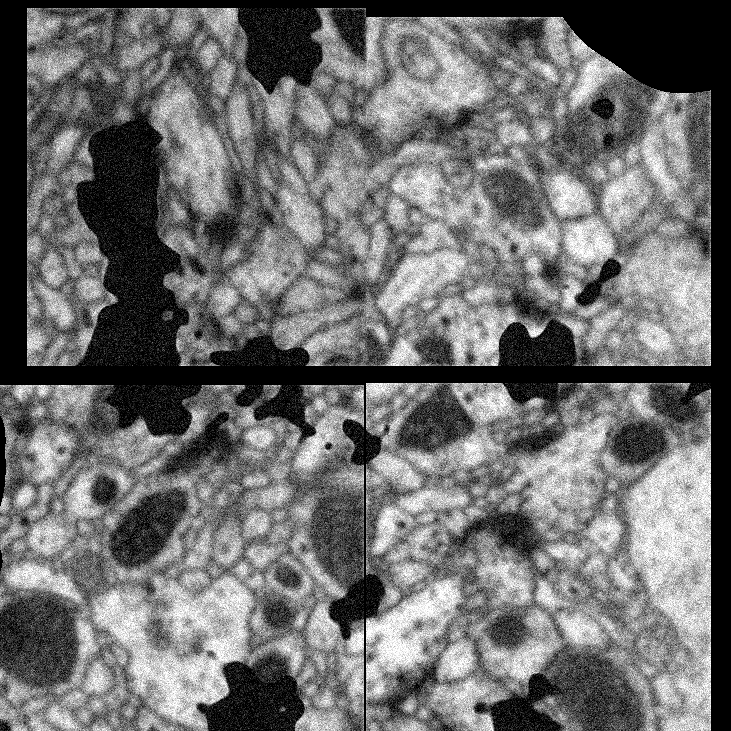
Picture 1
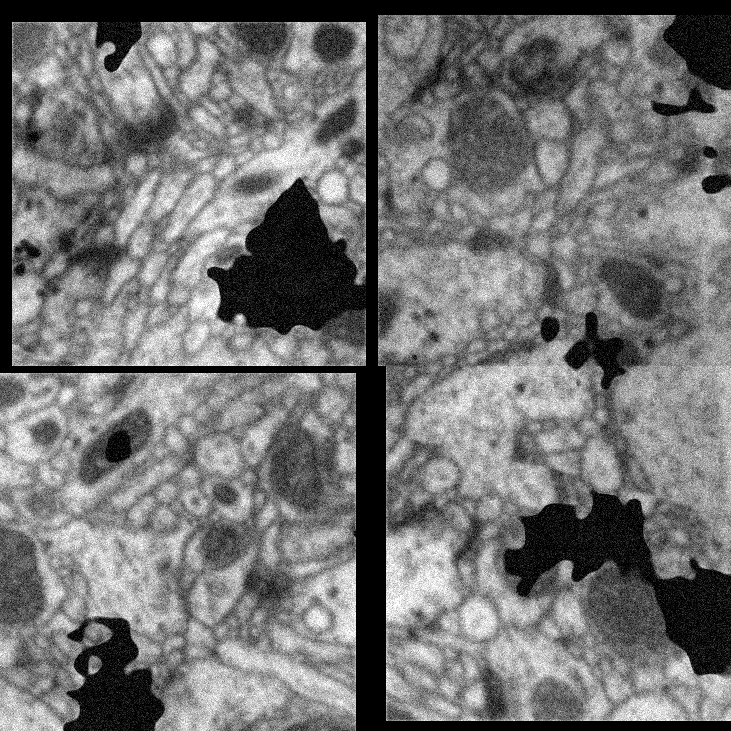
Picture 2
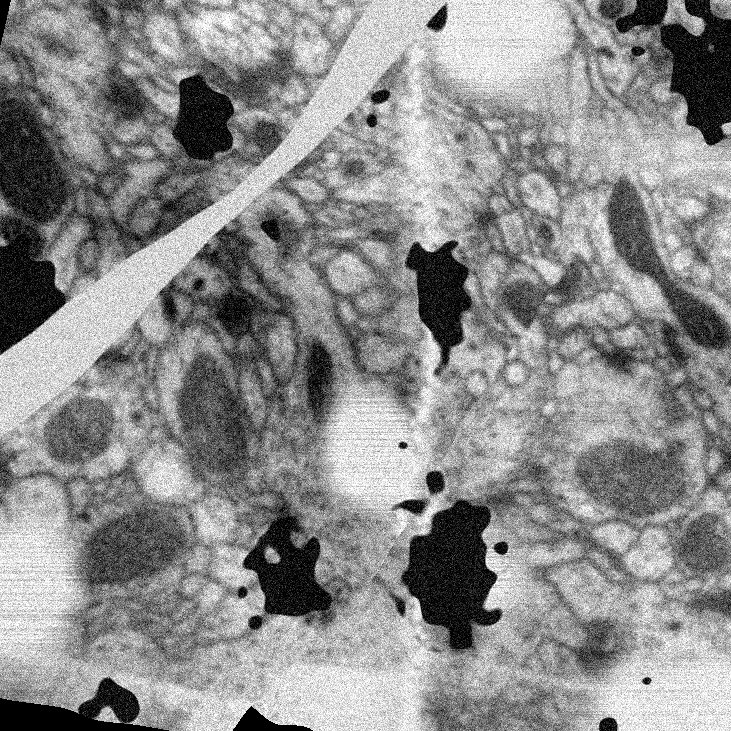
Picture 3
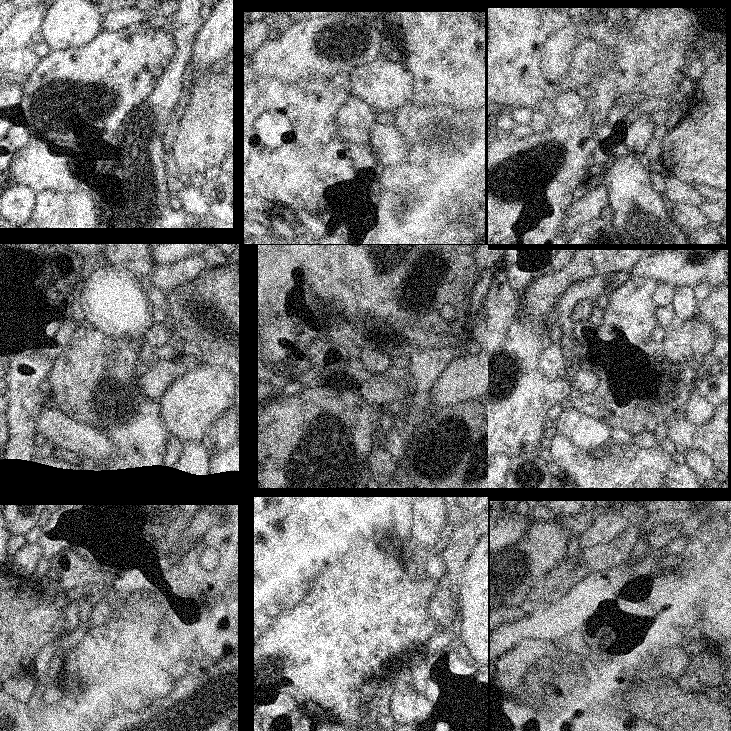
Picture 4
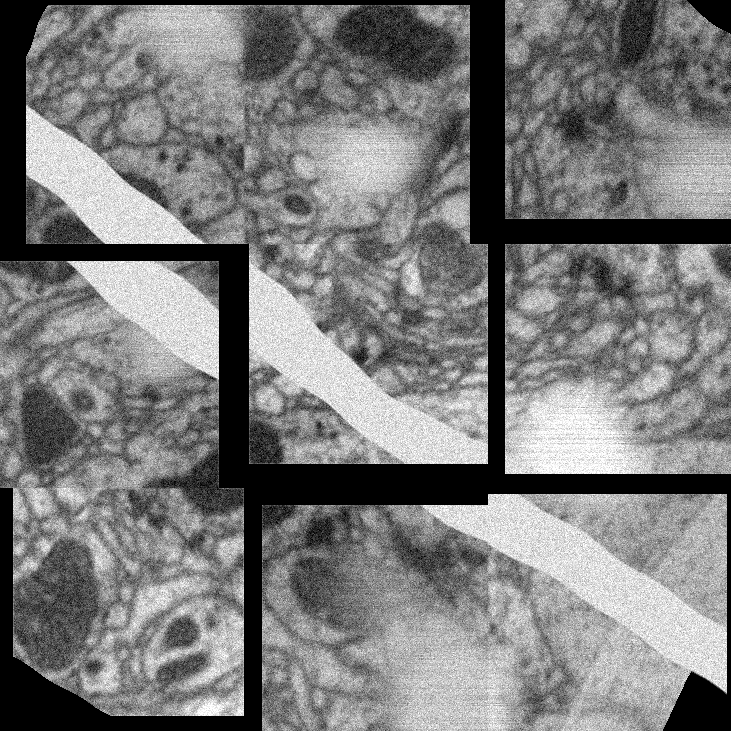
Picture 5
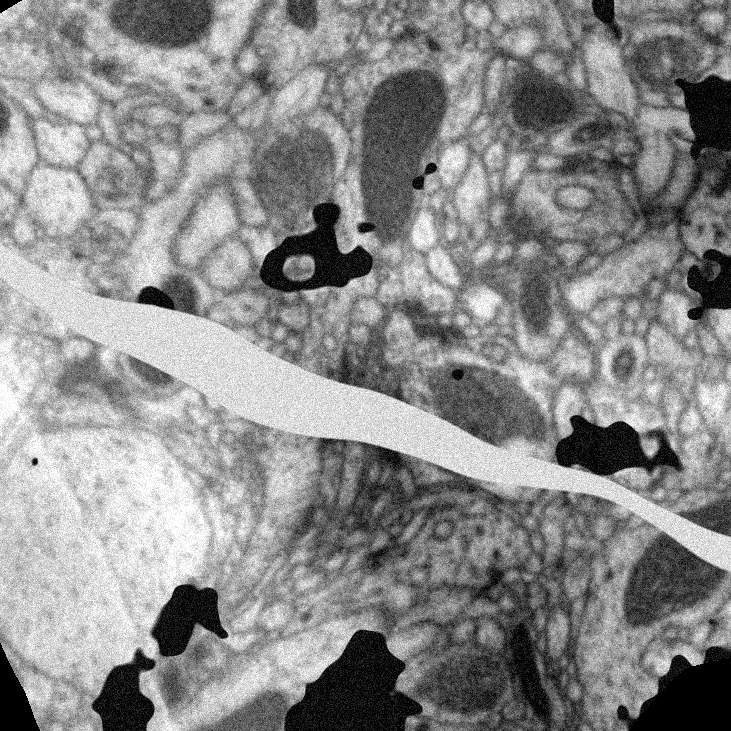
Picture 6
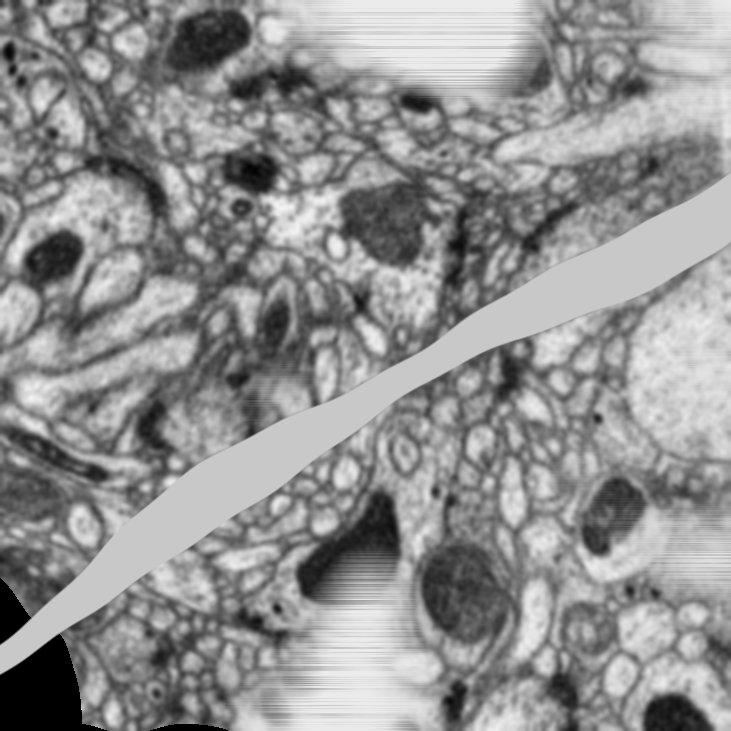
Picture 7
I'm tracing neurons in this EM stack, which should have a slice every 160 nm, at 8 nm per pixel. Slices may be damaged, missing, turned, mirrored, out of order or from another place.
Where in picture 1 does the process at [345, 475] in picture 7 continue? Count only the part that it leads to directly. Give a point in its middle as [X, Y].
[394, 524]

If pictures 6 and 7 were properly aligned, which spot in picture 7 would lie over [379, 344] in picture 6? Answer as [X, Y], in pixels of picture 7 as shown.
[431, 315]

